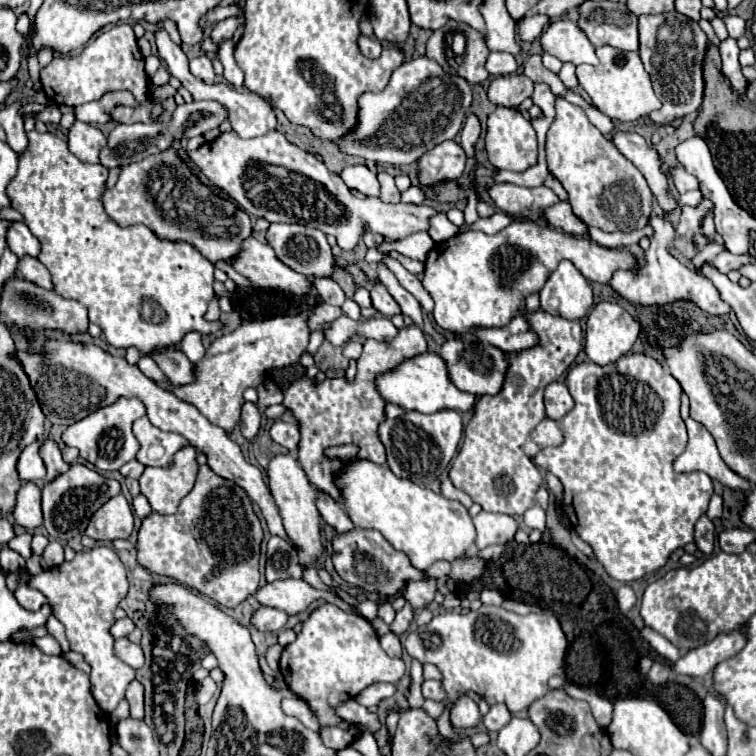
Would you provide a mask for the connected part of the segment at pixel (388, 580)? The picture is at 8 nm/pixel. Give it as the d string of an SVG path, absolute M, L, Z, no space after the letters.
M354 527L348 533L334 535L332 547L334 547L334 553L332 553L334 567L336 567L338 575L346 583L350 583L354 587L360 587L364 591L376 591L376 593L388 595L388 597L398 595L408 581L420 581L424 577L440 579L440 577L446 577L450 573L450 569L452 569L452 565L448 561L436 561L430 569L418 571L418 569L414 569L410 565L410 561L408 561L408 557L404 553L396 551L382 537L380 531L370 531L370 529L360 529L360 527Z

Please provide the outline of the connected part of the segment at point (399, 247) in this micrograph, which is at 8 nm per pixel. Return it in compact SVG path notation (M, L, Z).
M418 232L401 240L383 242L377 250L379 252L395 250L406 257L425 262L428 253L434 248L434 244L427 232Z

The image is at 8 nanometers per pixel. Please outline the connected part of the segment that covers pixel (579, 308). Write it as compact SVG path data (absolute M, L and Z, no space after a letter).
M560 261L540 289L540 307L550 315L582 319L590 313L592 305L590 283L570 261Z

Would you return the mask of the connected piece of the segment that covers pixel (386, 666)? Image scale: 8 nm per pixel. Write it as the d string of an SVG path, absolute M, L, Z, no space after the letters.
M322 603L302 623L298 637L284 647L280 671L288 689L302 699L318 719L318 735L324 745L338 751L350 747L360 737L360 729L356 723L338 717L336 707L376 681L398 683L406 667L402 659L392 659L380 649L378 635L368 619L346 613L332 603Z

